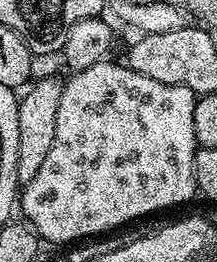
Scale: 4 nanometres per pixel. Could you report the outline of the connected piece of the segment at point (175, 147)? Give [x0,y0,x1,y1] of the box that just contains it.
[20,61,198,245]

